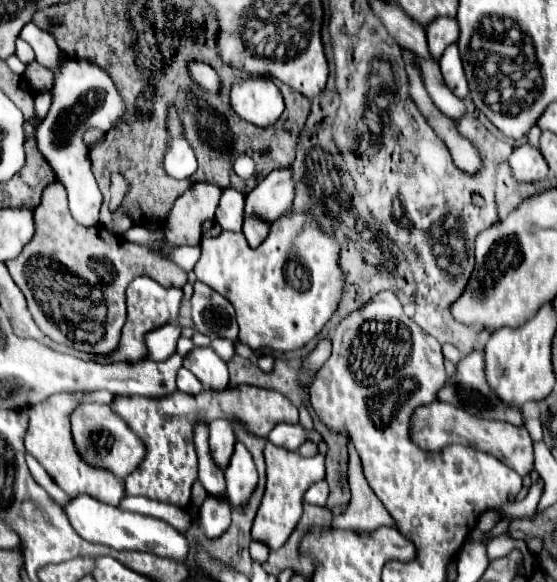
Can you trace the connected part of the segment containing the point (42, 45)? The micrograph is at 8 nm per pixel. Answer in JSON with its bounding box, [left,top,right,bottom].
[20,22,126,226]

